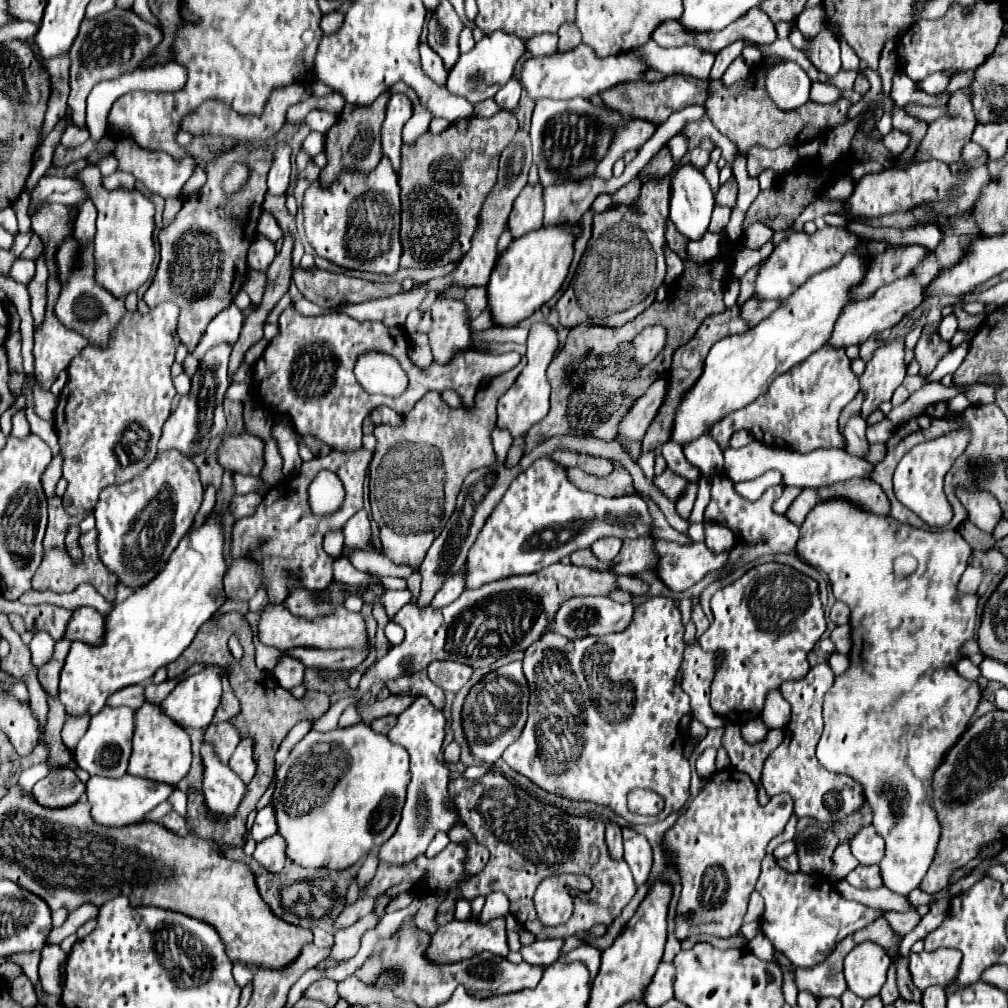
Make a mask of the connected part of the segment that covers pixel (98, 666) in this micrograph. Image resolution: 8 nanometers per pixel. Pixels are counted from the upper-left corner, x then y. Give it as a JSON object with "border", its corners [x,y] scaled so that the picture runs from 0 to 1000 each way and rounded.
{"border":[[[206,513],[198,525],[188,527],[175,547],[169,551],[167,559],[149,578],[135,584],[125,596],[117,598],[107,610],[103,610],[105,630],[101,640],[87,640],[87,638],[71,638],[69,648],[65,652],[62,670],[60,670],[60,695],[65,701],[65,709],[95,709],[103,699],[105,693],[127,680],[137,680],[149,676],[155,664],[171,658],[177,654],[183,644],[190,638],[194,626],[202,616],[206,616],[224,596],[220,584],[220,570],[224,566],[222,547],[220,547],[220,519],[216,513]]]}

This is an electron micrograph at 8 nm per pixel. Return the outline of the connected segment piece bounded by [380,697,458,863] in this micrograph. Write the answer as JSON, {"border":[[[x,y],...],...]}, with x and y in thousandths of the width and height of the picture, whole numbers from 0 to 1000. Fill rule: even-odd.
{"border":[[[413,691],[405,703],[401,703],[395,711],[395,717],[387,723],[385,733],[389,737],[395,737],[403,741],[407,747],[407,765],[409,765],[409,775],[405,779],[405,795],[399,805],[399,814],[393,826],[377,840],[377,854],[387,854],[387,856],[403,856],[409,850],[417,848],[423,844],[425,836],[429,834],[429,828],[433,824],[444,824],[452,814],[452,803],[440,801],[444,795],[444,761],[435,753],[437,743],[438,743],[438,733],[440,733],[440,709],[437,703],[433,703],[425,693]]]}

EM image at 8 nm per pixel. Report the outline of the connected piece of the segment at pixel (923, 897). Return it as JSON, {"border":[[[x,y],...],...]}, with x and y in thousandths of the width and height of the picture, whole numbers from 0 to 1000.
{"border":[[[912,880],[904,884],[900,890],[907,901],[913,898],[922,898],[924,895],[924,888],[916,885]]]}

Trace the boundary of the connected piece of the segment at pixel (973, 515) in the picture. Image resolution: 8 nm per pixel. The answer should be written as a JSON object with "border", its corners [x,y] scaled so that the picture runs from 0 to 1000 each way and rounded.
{"border":[[[952,481],[946,485],[946,489],[950,497],[956,501],[960,509],[960,517],[964,517],[972,527],[984,529],[988,519],[994,515],[994,505],[992,505],[992,499],[986,495],[986,491],[976,485],[962,487]]]}

